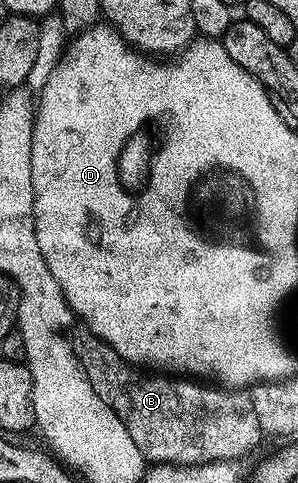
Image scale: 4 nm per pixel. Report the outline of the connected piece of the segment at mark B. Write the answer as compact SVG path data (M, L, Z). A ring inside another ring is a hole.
M81 331L78 335L75 334L74 344L76 346L76 354L86 371L86 379L90 383L90 387L94 387L94 395L101 397L114 411L114 415L118 415L118 419L122 419L126 431L130 431L130 439L134 439L134 447L138 447L138 451L142 451L145 462L157 465L183 466L212 464L215 461L236 463L239 462L239 457L244 457L247 453L252 453L259 447L262 434L260 432L260 424L258 423L258 414L254 411L254 403L247 392L229 391L223 387L213 387L208 383L197 383L192 379L173 379L168 375L149 375L147 372L141 371L137 366L128 364L127 361L120 358L118 351L114 351L105 341L99 341L93 333L87 331Z

